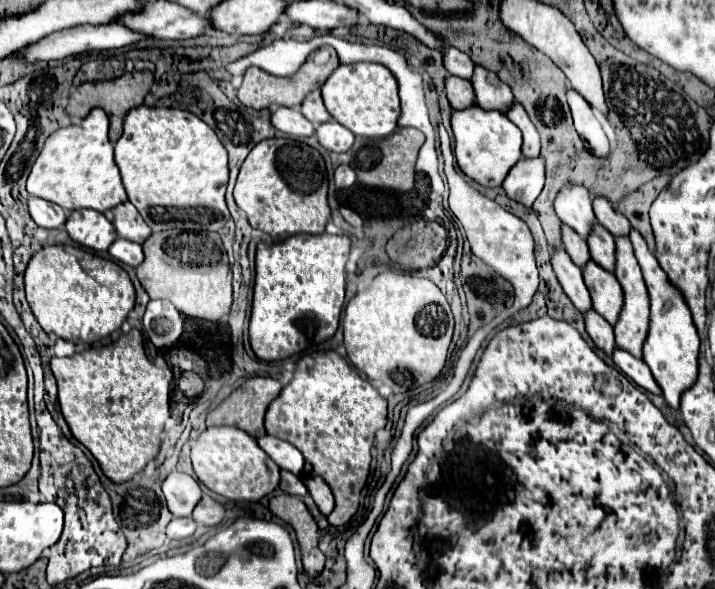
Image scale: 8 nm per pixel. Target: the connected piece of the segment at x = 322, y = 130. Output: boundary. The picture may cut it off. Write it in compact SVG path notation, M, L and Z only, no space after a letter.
M335 120L319 124L317 126L317 138L319 138L321 146L327 148L329 152L347 152L355 142L353 132Z

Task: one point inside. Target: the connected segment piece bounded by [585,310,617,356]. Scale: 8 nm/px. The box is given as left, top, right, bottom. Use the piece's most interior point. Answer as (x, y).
(601, 333)

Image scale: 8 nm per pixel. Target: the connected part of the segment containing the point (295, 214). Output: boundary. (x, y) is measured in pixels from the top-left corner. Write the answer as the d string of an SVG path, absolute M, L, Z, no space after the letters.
M273 138L259 142L249 152L239 170L233 196L253 228L267 232L275 242L283 242L301 232L325 232L325 224L331 218L327 186L325 162L315 148L289 138Z

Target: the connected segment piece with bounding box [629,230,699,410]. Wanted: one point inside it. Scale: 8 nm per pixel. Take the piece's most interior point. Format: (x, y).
(672, 348)

